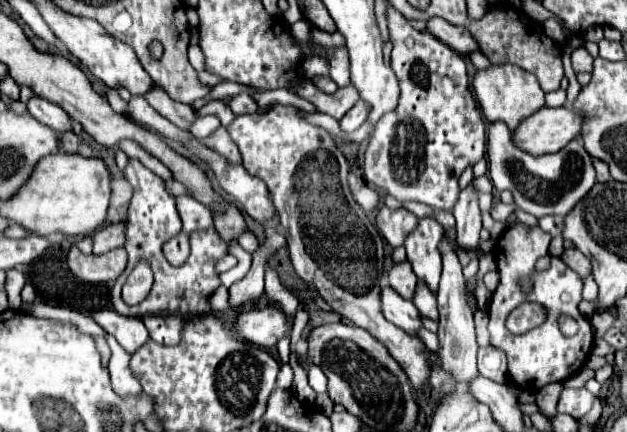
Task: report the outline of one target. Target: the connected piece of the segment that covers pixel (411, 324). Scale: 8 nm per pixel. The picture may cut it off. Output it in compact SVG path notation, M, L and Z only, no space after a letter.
M390 286L382 288L380 300L382 300L382 314L392 324L396 324L398 328L402 328L408 334L414 334L416 336L416 330L422 328L422 324L420 324L420 312L416 310L416 306L410 300L404 300Z

